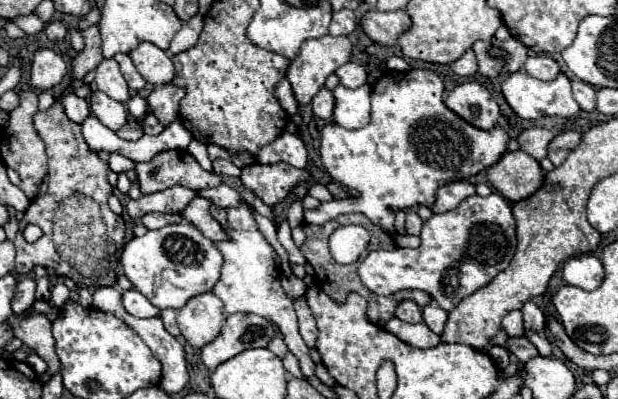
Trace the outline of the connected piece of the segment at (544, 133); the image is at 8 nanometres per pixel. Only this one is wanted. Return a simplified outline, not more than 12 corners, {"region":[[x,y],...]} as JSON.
{"region":[[527,128],[517,136],[521,150],[543,160],[553,132]]}

